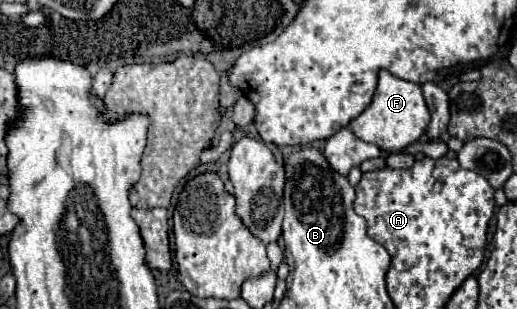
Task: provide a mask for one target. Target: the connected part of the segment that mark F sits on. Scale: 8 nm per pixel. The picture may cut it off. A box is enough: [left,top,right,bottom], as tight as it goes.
[349,71,429,151]

